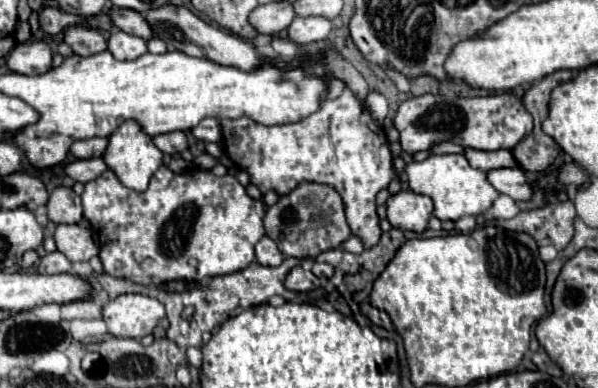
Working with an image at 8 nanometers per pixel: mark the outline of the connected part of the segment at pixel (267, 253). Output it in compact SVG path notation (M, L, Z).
M269 237L259 239L259 243L255 245L255 255L261 265L275 267L275 265L281 265L281 261L283 261L283 253L277 249L275 241Z

